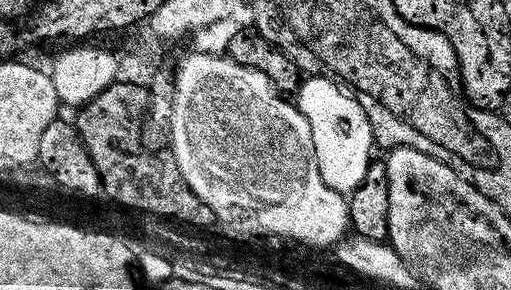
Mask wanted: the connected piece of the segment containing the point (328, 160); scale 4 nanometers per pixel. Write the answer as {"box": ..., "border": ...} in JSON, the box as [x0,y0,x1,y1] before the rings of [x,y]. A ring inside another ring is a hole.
{"box":[298,76,374,194],"border":[[[308,76],[301,81],[299,98],[298,109],[310,124],[310,136],[322,180],[326,180],[326,184],[340,194],[351,194],[358,184],[362,184],[362,176],[366,176],[368,164],[374,158],[372,125],[362,104],[358,104],[347,89],[341,88],[331,78],[319,76]]]}

